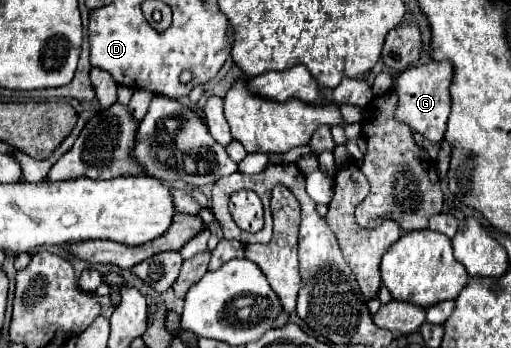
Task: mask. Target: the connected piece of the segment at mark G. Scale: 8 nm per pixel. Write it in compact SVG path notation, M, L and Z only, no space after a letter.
M428 62L420 66L410 66L394 76L394 92L398 94L398 106L394 110L394 118L400 124L410 126L420 132L430 142L440 142L446 132L446 122L450 114L450 92L448 86L452 82L450 62Z

